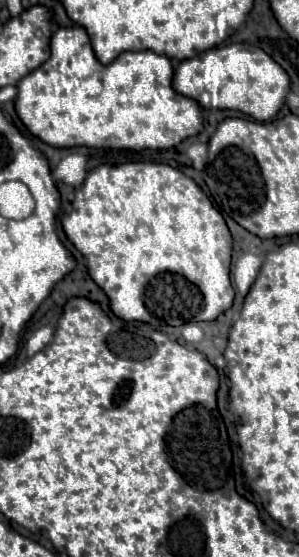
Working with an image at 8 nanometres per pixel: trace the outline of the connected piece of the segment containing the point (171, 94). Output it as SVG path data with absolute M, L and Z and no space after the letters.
M82 26L60 28L50 42L50 58L44 68L36 68L18 82L16 112L26 128L42 142L56 148L124 148L124 150L162 150L174 148L182 140L202 130L202 110L194 98L182 96L172 88L174 68L168 56L152 50L124 52L112 64L104 66L96 58L88 32Z

